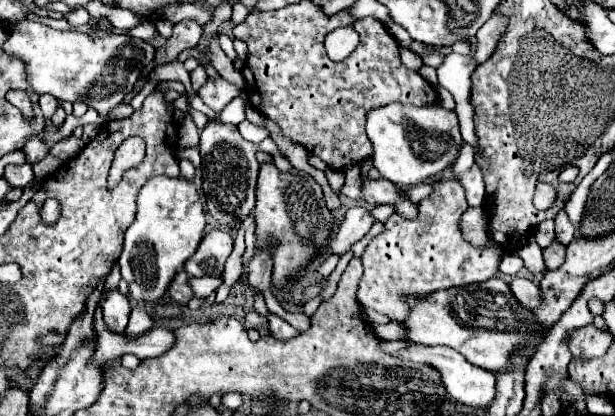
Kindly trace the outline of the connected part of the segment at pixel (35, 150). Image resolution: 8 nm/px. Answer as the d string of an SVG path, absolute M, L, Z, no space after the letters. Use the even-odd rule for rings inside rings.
M43 134L31 138L31 140L25 144L25 152L27 152L27 162L29 162L29 164L35 164L35 162L43 160L43 158L47 156L47 152L49 152L47 146L45 146L45 142L41 140L41 136L43 136Z

